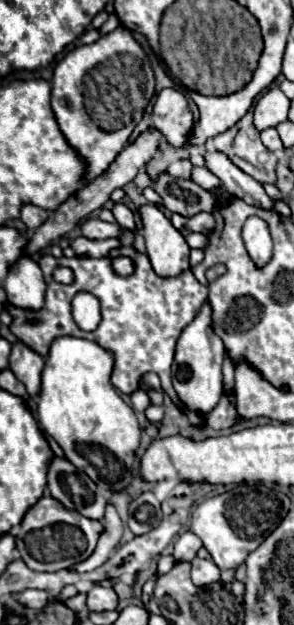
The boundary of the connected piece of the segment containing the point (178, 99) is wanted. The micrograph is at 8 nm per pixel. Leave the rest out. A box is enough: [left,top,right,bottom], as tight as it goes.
[151,88,195,148]

